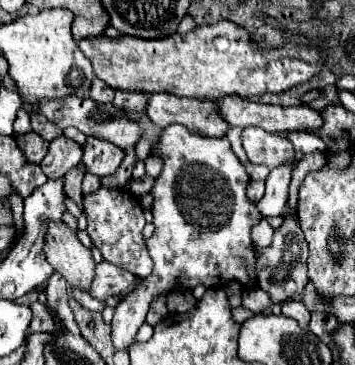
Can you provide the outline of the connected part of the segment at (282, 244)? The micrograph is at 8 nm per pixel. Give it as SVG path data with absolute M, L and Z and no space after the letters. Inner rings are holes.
M285 216L283 226L275 230L273 244L269 248L257 250L257 274L259 274L257 284L261 290L269 294L273 304L283 304L285 300L293 300L303 292L305 284L309 282L307 256L309 256L309 250L299 224L295 222L293 216Z

